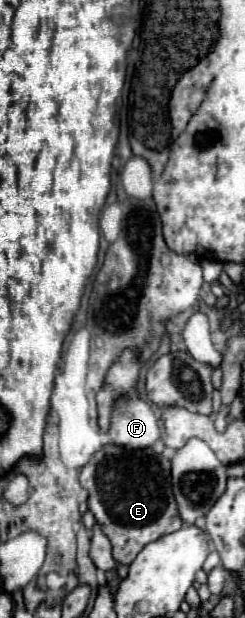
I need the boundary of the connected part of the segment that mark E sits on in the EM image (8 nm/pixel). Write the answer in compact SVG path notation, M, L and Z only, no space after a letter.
M107 445L81 469L79 481L81 487L89 491L89 511L109 537L113 559L121 565L129 565L145 543L183 527L181 517L177 517L177 503L171 491L169 459L153 449L125 451L121 447Z

